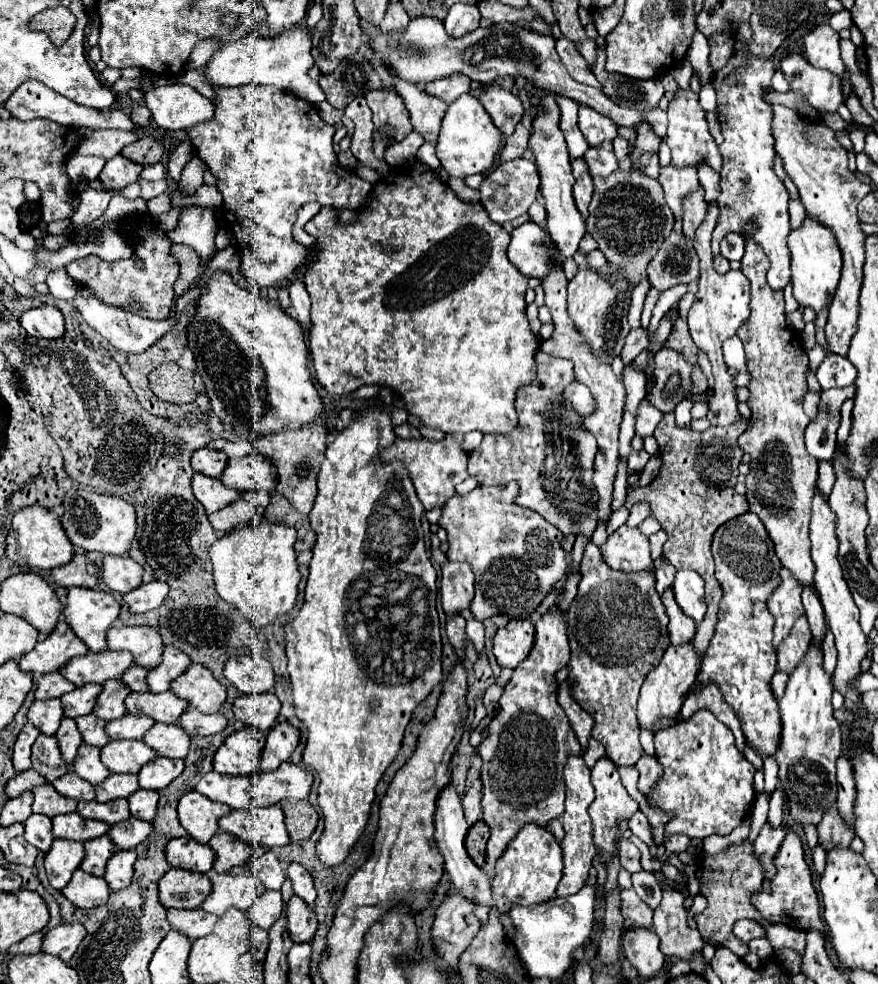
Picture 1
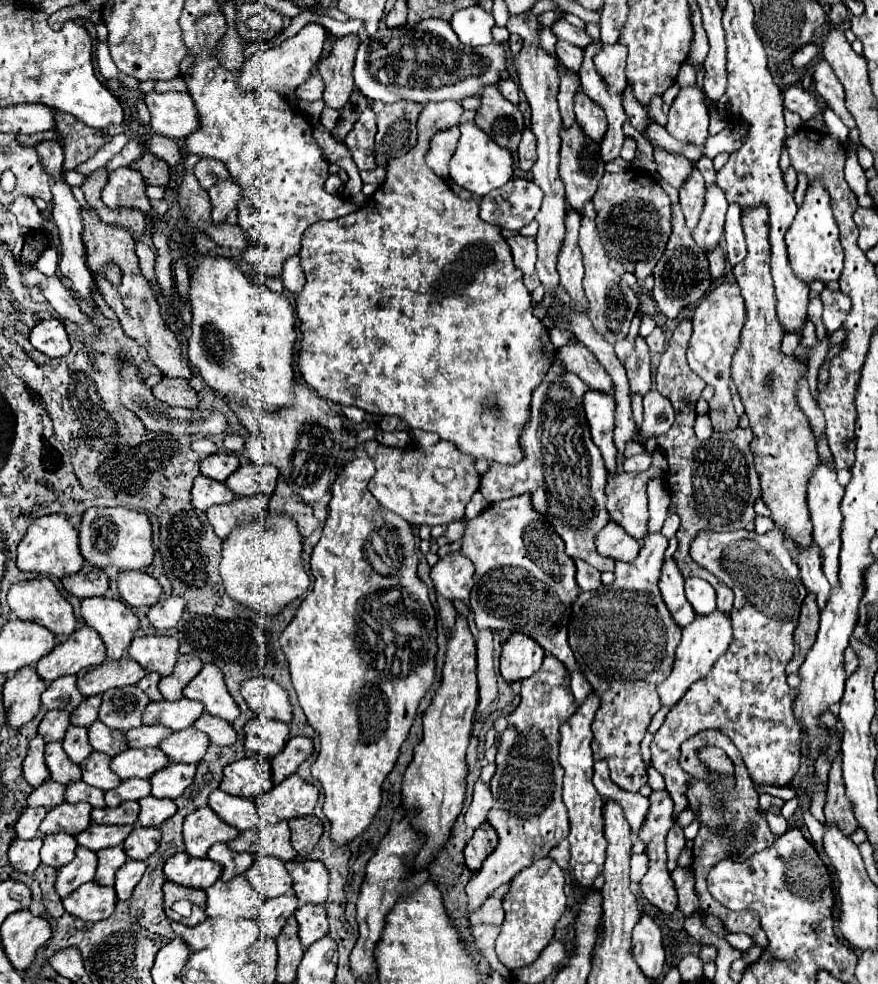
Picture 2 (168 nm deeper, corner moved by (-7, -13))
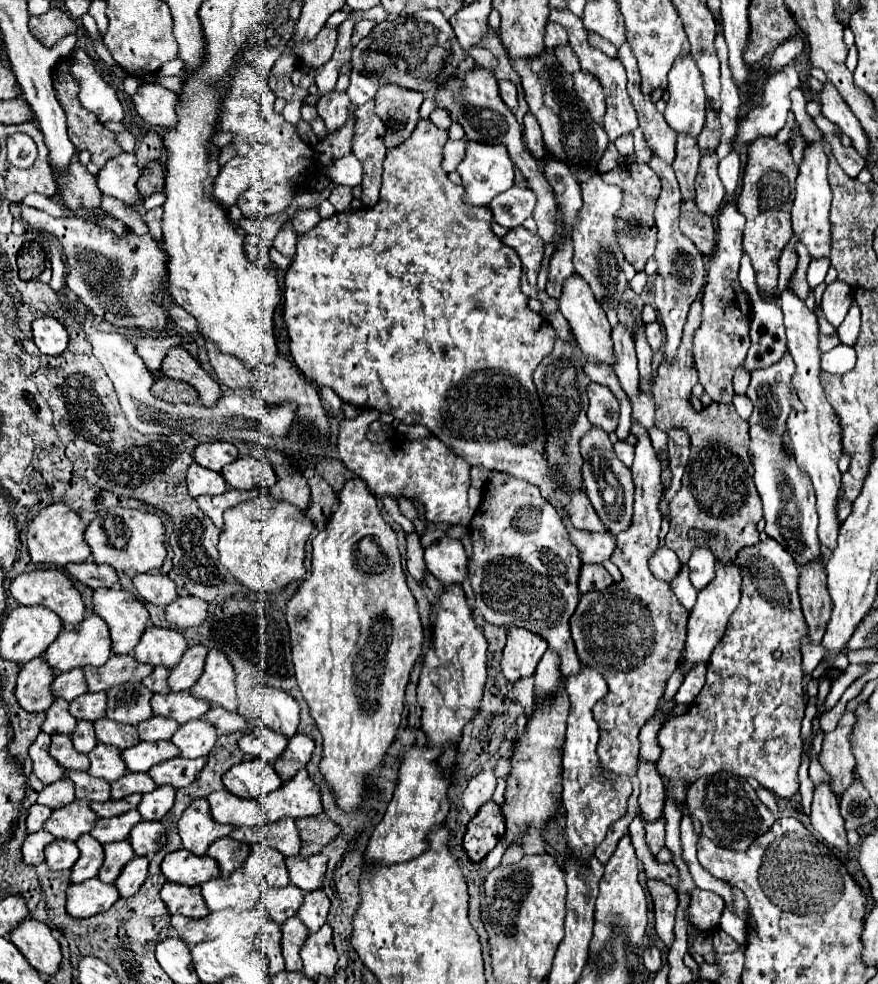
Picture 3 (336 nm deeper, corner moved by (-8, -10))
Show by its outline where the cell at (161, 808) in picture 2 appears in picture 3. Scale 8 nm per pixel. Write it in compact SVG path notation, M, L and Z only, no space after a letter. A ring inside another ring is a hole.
M157 787L151 793L145 793L137 811L145 821L161 821L163 815L175 803L175 789L173 787Z

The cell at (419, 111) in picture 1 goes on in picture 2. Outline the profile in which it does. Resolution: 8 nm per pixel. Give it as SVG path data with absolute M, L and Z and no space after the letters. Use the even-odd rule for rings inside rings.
M456 126L434 134L434 138L430 140L430 150L428 150L426 162L444 180L448 180L448 162L456 150L456 142L458 142L458 128Z

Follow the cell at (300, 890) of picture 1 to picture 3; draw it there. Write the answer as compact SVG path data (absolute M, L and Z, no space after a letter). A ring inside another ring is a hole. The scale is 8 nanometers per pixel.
M323 853L313 857L287 857L285 859L289 869L289 879L297 885L303 893L317 891L323 887L325 871L327 871L327 857Z

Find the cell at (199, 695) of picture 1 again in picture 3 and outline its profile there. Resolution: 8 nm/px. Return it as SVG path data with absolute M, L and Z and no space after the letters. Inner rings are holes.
M217 649L209 651L203 675L191 687L191 693L193 693L193 697L215 703L231 713L237 711L235 671L221 651L217 651Z

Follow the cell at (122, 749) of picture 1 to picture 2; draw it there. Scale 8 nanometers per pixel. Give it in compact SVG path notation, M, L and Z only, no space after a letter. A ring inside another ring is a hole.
M160 748L126 750L112 758L112 770L122 778L150 778L160 768L168 766L168 756Z

